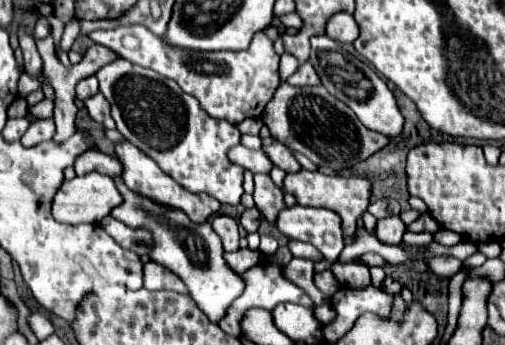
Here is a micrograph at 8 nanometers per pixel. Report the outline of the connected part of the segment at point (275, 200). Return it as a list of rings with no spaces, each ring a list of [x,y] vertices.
[[[254,175],[256,191],[254,191],[254,201],[260,213],[266,217],[270,225],[276,223],[276,217],[282,209],[286,209],[284,203],[284,191],[274,185],[270,175]]]

